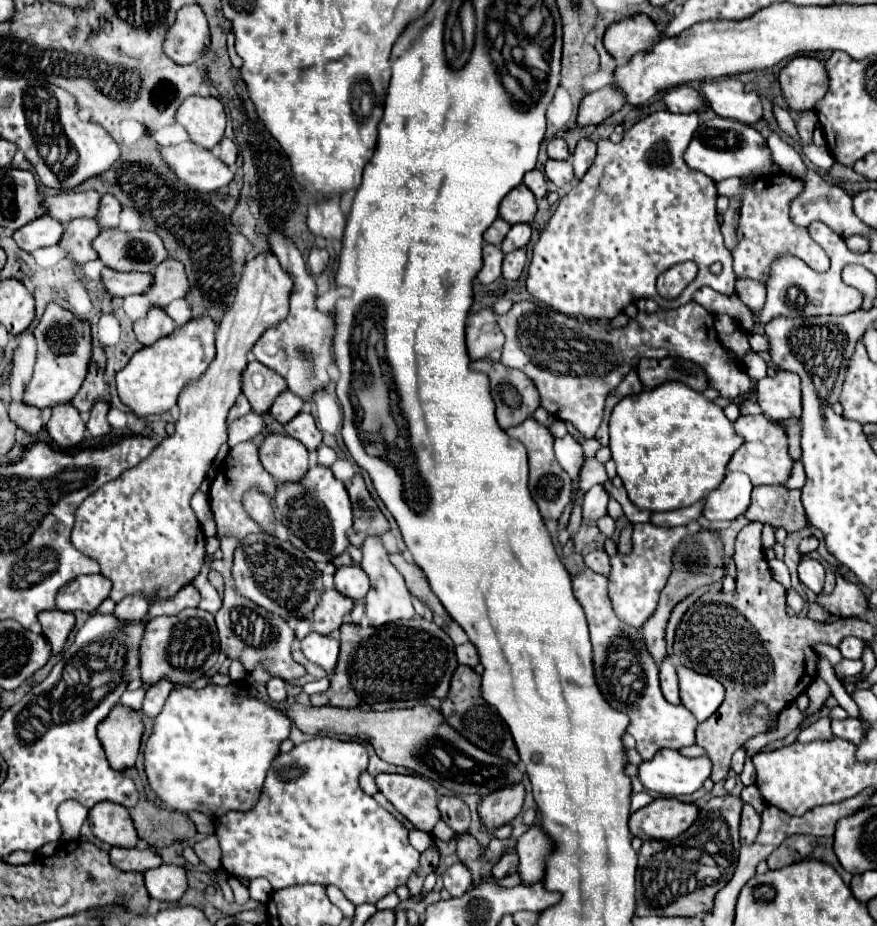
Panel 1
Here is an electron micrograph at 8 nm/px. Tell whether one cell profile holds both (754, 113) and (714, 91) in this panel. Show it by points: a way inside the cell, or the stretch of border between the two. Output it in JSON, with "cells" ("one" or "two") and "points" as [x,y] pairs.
{"cells":"one","points":[[732,101]]}

